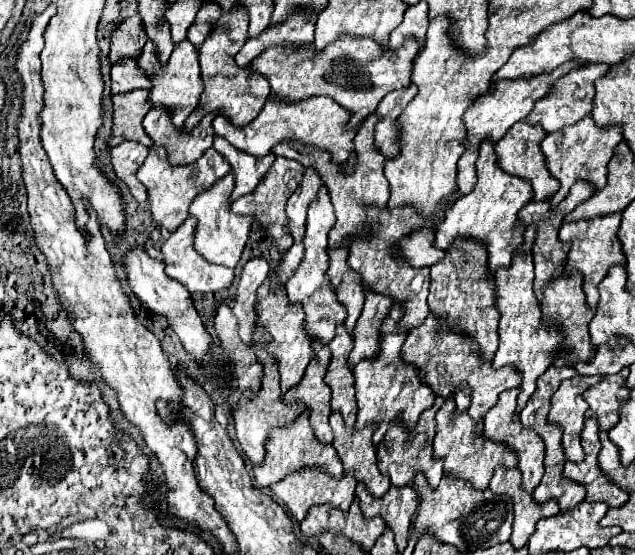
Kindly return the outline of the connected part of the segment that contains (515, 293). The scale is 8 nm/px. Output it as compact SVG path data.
M535 228L525 230L523 244L515 254L511 266L499 268L499 272L495 272L495 308L499 310L501 318L499 318L499 348L493 360L493 368L499 370L503 366L511 366L521 374L521 394L517 398L515 416L519 416L519 412L525 408L527 400L535 392L537 378L549 368L553 352L561 344L559 336L553 330L549 332L545 328L541 306L533 294L533 256L531 256L533 242L535 242Z

